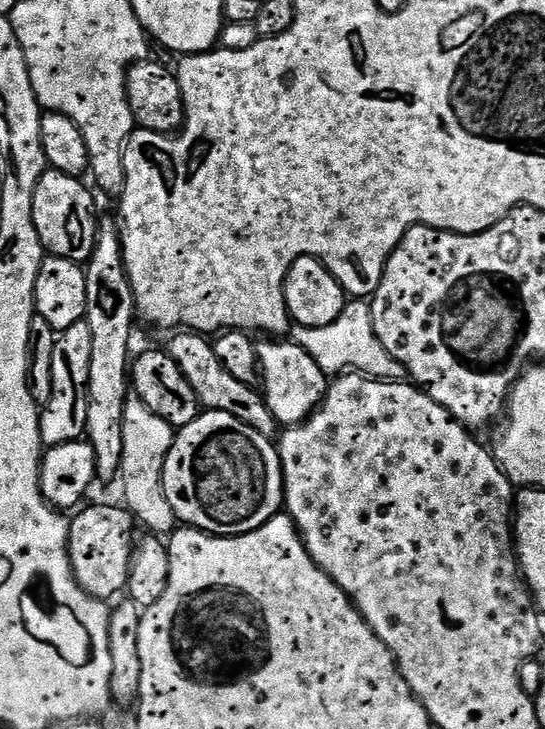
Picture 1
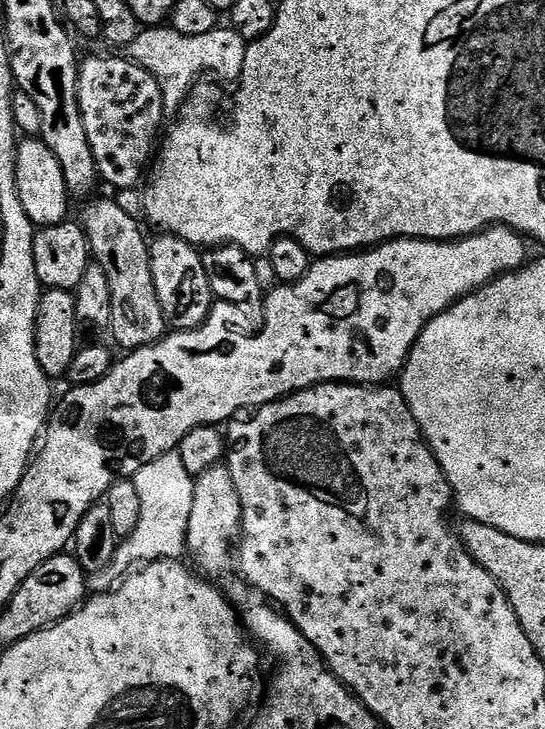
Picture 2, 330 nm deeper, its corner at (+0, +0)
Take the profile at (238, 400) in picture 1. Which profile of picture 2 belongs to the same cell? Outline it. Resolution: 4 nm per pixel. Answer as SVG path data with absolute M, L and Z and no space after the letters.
M92 198L83 205L82 227L88 235L88 246L95 263L106 270L110 282L110 333L124 350L135 350L156 344L164 339L170 325L158 302L158 290L152 273L148 246L149 237L144 237L135 215L118 206L114 198Z

